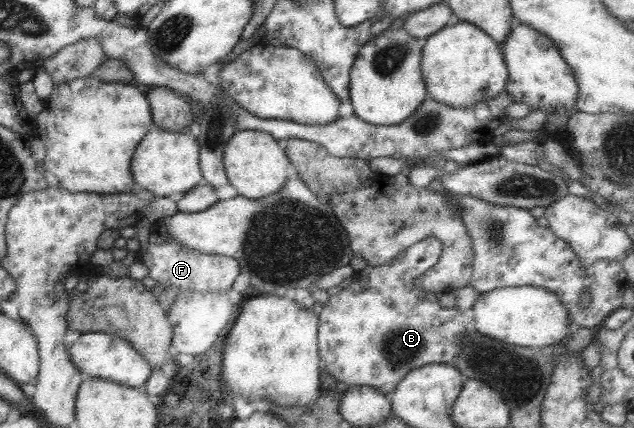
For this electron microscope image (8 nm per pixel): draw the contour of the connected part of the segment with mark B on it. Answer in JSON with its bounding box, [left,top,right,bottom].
[317,238,467,394]

